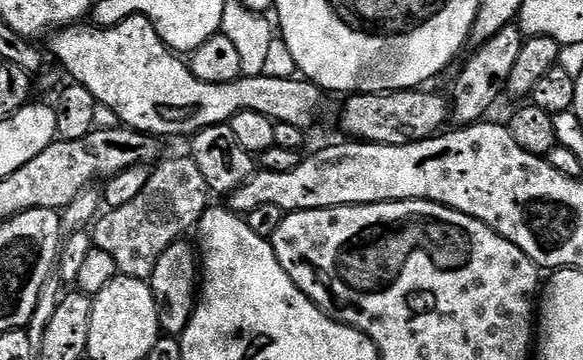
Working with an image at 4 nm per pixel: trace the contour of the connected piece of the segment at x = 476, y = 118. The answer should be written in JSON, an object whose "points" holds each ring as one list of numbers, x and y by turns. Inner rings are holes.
{"points":[[511,26,500,30,500,34,488,38,488,42,473,49,474,53,454,80,454,96,449,97,450,111,455,125,480,124,489,117,486,115,493,110,494,103,506,92,508,78,512,78,512,65,516,63,523,43,524,33,521,27]]}

